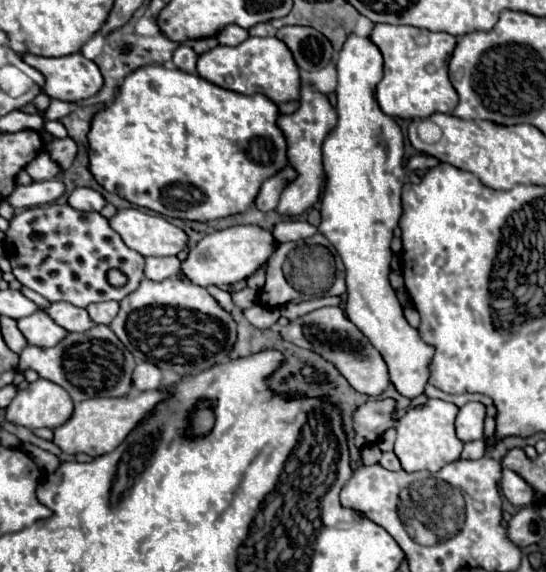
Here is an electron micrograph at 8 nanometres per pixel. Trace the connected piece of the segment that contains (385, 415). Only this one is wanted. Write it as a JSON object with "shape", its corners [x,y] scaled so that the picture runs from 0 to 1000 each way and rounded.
{"shape":[[[689,698],[689,701],[670,701],[667,708],[656,708],[648,719],[648,774],[652,781],[667,781],[667,778],[685,778],[689,771],[696,771],[696,764],[703,760],[707,750],[725,747],[729,733],[722,729],[725,722],[725,701],[722,698]]]}

